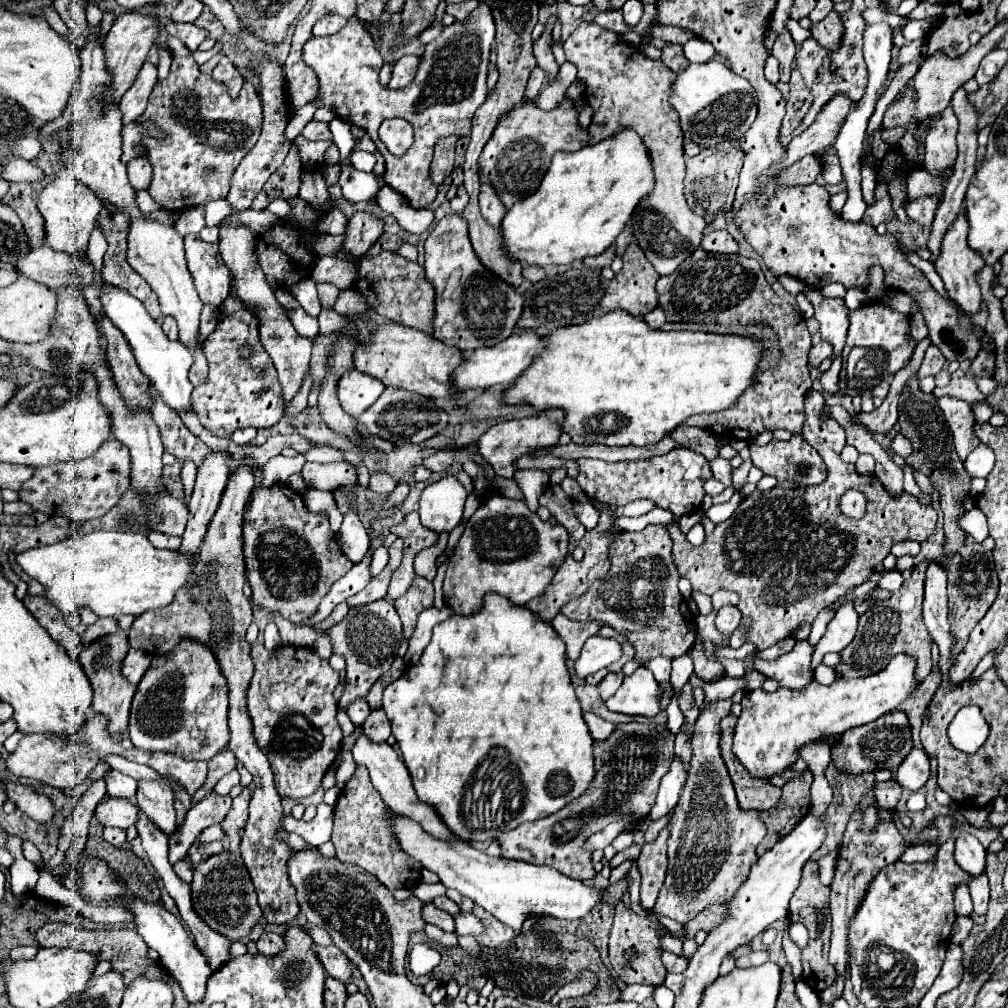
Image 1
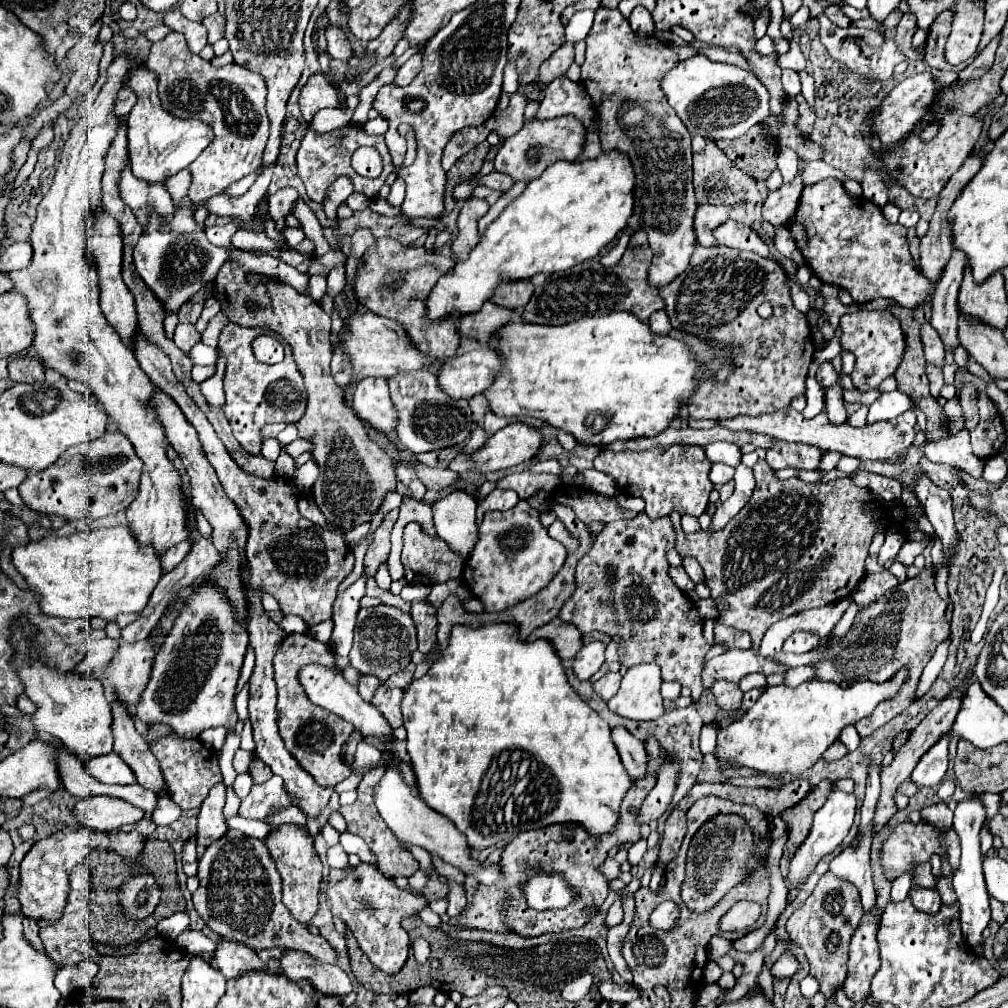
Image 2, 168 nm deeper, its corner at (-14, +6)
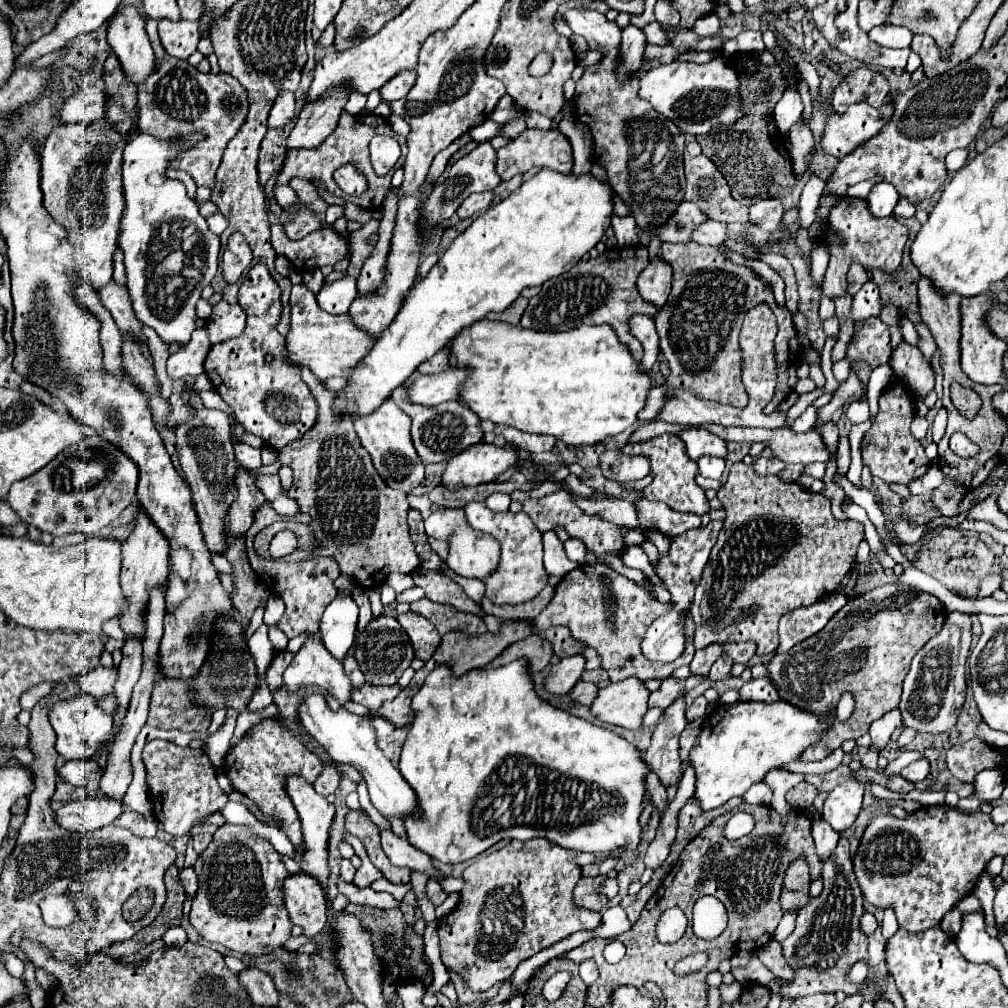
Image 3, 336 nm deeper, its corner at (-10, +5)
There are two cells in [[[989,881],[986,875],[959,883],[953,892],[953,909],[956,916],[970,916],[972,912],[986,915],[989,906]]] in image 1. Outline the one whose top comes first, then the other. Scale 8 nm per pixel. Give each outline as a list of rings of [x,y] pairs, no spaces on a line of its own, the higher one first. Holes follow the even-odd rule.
[[[986,875],[971,878],[968,882],[969,892],[973,901],[973,911],[986,915],[989,906],[989,881]]]
[[[959,883],[953,892],[953,909],[956,916],[970,916],[973,912],[973,901],[968,883]]]

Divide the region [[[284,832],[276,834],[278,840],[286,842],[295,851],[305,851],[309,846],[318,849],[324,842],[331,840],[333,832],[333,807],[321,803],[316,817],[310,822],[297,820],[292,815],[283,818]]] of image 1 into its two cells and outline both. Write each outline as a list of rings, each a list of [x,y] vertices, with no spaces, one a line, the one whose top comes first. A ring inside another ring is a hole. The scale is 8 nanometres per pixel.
[[[321,803],[317,807],[316,817],[310,822],[297,820],[292,815],[285,815],[283,826],[287,831],[299,834],[313,848],[318,849],[324,842],[331,840],[333,832],[333,807]]]
[[[285,829],[284,832],[280,832],[280,834],[276,834],[278,840],[282,840],[282,842],[286,842],[290,848],[294,849],[295,851],[305,851],[309,848],[310,845],[299,836],[299,834],[290,833]]]

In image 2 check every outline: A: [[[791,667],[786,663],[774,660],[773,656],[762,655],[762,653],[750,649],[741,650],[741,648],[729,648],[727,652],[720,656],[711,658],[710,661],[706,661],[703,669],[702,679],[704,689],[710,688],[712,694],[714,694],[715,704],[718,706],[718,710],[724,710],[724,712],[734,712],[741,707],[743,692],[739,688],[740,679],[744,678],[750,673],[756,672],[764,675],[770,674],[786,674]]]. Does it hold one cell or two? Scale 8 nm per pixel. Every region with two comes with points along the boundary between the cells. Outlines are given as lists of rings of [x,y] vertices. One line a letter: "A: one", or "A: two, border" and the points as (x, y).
A: two, border (738, 683), (735, 681), (731, 682), (728, 679), (716, 679), (710, 687)

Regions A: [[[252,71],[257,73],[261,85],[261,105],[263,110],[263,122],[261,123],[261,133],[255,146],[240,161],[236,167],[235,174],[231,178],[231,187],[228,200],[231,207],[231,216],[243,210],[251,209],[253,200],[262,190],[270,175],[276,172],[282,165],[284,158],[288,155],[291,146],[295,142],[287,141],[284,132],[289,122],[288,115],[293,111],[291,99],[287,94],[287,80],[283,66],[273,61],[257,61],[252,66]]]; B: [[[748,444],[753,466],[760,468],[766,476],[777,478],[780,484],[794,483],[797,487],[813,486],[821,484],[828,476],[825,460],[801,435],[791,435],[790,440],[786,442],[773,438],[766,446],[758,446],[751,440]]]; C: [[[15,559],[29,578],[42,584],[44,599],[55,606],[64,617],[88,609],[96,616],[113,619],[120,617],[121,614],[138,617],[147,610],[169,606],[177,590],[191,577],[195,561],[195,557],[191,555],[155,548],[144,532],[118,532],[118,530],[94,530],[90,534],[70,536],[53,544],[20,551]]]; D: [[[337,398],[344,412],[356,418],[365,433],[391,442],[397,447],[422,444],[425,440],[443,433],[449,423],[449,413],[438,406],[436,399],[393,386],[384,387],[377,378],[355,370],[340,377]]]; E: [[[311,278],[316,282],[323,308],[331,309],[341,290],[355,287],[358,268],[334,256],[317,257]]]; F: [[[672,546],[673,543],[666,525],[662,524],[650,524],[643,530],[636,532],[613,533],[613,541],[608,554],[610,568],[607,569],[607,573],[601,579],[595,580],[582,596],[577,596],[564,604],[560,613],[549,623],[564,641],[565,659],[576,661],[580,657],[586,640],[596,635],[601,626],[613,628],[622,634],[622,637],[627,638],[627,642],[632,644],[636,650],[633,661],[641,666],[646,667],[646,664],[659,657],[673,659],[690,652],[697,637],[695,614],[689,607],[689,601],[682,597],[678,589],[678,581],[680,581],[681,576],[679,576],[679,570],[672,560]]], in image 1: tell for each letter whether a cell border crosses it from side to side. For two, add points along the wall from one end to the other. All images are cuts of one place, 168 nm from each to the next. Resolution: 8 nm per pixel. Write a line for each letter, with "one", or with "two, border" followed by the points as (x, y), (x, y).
A: one
B: one
C: one
D: two, border (385, 387), (377, 398), (356, 418)
E: two, border (316, 283), (318, 281), (328, 281), (340, 290)
F: two, border (560, 613), (577, 621), (595, 620), (601, 625)

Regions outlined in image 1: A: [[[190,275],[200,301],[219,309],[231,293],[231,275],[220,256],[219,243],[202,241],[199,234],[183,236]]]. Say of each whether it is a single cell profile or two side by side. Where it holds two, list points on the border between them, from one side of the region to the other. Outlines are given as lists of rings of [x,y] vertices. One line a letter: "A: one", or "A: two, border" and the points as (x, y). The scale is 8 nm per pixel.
A: one

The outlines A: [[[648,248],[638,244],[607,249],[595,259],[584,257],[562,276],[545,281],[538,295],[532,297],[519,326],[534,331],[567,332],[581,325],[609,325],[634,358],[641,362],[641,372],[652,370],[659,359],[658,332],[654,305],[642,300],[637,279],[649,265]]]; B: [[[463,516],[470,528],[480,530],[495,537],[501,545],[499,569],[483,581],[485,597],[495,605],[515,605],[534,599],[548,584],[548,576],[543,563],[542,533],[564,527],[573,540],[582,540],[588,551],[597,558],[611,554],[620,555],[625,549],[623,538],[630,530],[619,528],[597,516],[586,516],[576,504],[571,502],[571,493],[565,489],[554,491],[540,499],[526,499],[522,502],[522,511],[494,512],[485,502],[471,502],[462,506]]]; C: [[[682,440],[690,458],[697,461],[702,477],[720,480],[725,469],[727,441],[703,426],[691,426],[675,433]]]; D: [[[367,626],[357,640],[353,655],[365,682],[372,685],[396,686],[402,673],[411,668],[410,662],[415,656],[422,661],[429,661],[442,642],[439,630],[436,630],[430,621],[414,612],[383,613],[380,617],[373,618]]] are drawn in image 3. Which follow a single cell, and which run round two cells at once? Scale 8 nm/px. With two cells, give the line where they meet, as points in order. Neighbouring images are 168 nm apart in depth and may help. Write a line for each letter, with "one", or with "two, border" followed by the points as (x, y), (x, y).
A: two, border (653, 317), (645, 313), (636, 313), (626, 322), (629, 332), (642, 347), (641, 362)
B: two, border (522, 511), (532, 522), (541, 533)
C: two, border (724, 458), (703, 454), (697, 460)
D: two, border (394, 614), (397, 623), (409, 638), (409, 643), (415, 655)

